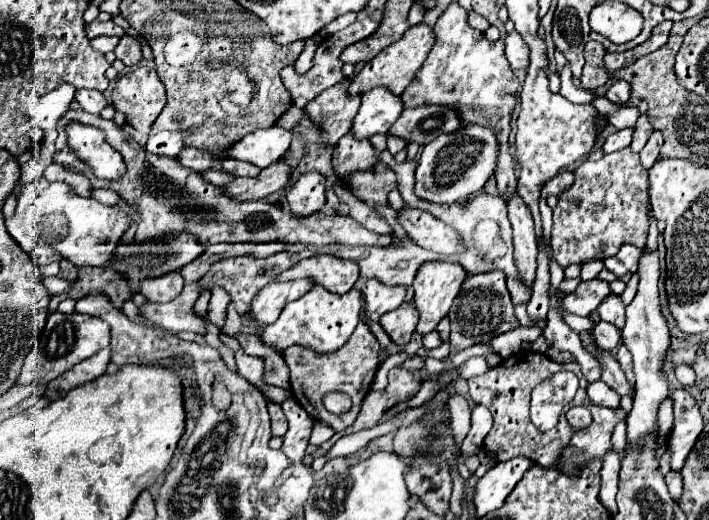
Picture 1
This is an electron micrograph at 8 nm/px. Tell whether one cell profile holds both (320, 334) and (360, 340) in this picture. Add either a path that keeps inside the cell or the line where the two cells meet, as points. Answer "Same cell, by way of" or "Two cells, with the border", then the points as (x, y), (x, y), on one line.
Two cells, with the border (282, 354), (289, 347), (294, 347), (295, 345), (306, 347), (320, 354), (335, 352), (343, 347), (351, 338), (355, 327), (360, 322)

